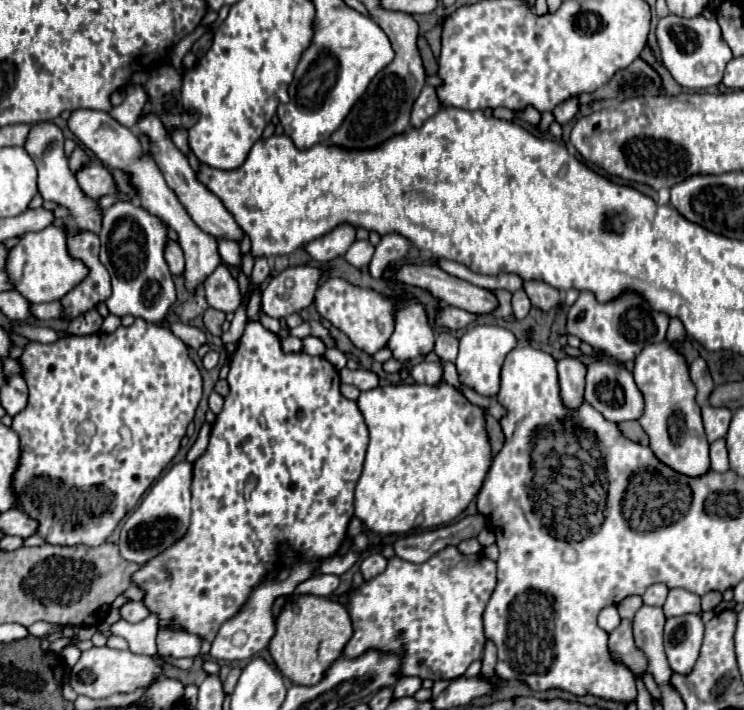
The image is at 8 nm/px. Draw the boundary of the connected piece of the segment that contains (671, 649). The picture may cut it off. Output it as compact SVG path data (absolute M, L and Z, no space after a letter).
M684 614L666 620L664 648L674 672L688 674L694 668L702 646L702 634L704 622L700 614Z

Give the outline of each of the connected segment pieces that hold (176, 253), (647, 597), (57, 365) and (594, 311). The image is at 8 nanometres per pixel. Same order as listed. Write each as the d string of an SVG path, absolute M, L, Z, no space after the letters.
M168 242L166 248L166 260L168 260L168 268L174 276L182 276L184 274L184 252L176 242Z
M652 584L652 586L644 592L642 600L644 600L644 604L648 604L648 606L662 606L664 600L666 600L666 596L668 596L668 588L664 588L664 584Z
M136 320L130 328L120 326L112 334L100 332L92 336L68 336L54 344L30 342L20 360L22 376L30 388L28 408L24 408L24 412L20 412L20 416L12 422L12 430L20 436L22 446L20 468L16 470L14 480L16 494L24 494L24 504L20 506L32 518L38 518L42 514L30 490L38 476L56 480L60 482L60 488L74 492L106 488L114 494L112 506L108 510L92 512L84 520L76 520L74 524L70 524L66 518L50 514L40 520L40 524L44 526L40 526L38 532L50 544L100 546L178 454L180 442L186 436L186 428L194 420L198 404L202 400L200 370L188 356L188 346L180 338L172 336L172 332L168 332L166 328L148 324L146 320Z
M580 292L574 306L568 310L568 334L578 336L582 342L588 342L594 350L604 350L612 360L626 362L634 360L640 350L648 344L662 342L666 338L668 314L656 312L644 296L638 292L622 292L610 302L598 302L592 292Z

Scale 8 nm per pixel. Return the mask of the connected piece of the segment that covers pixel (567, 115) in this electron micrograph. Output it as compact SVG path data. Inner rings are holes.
M568 98L564 104L562 104L562 118L566 122L570 122L576 114L578 114L578 108L580 108L580 100L578 98Z

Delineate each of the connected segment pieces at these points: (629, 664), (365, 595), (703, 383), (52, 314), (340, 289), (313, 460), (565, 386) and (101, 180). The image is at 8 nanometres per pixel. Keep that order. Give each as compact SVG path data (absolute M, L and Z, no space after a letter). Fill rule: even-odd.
M622 620L620 626L614 632L610 632L608 646L612 658L624 664L634 674L634 678L642 678L648 672L648 658L634 644L632 620Z
M446 546L422 564L394 556L382 574L348 592L354 634L342 658L354 660L368 650L378 650L400 658L398 680L404 676L456 680L474 660L482 658L486 642L482 614L494 588L496 562L484 554L466 556L456 546Z
M696 358L692 364L690 364L690 376L692 376L692 382L696 384L698 388L698 404L704 404L714 388L714 382L712 382L712 376L708 372L708 366L706 366L706 360L704 358Z
M46 302L46 304L32 304L30 308L32 316L38 320L56 320L62 316L62 304L60 302Z
M328 278L318 286L314 302L320 316L342 330L362 352L374 354L386 346L392 334L392 302L386 296L368 288L356 288L342 278Z
M248 322L246 330L238 342L236 356L232 360L230 372L228 372L228 384L230 384L230 394L224 398L224 408L218 414L212 434L210 434L210 444L208 450L194 462L194 480L192 480L192 522L188 528L188 536L184 540L178 540L168 548L168 552L162 552L152 560L152 564L144 564L134 576L134 584L142 586L146 592L144 604L148 610L156 612L160 618L160 628L164 624L176 624L176 628L188 628L188 632L196 632L200 638L214 640L218 628L232 618L240 606L246 602L250 592L264 580L264 576L276 568L280 568L280 544L288 544L294 552L300 554L302 560L324 560L330 558L338 552L346 538L346 528L350 518L354 516L354 488L356 482L362 474L362 464L364 464L364 454L368 446L368 428L364 422L364 416L354 400L348 400L340 394L341 380L338 370L326 360L326 358L316 358L306 352L298 354L284 354L280 348L280 338L266 330L260 322ZM260 418L266 420L266 424L260 424Z
M570 356L558 360L558 380L560 380L560 394L566 408L576 408L582 404L584 398L584 376L586 366Z
M100 162L92 164L92 168L88 168L88 172L80 172L80 176L76 176L76 180L86 198L98 200L100 196L106 196L106 194L118 194L118 186L112 176L112 168L100 164Z

